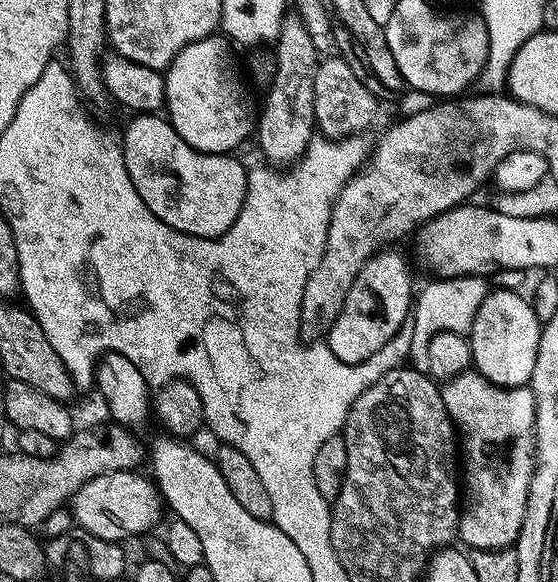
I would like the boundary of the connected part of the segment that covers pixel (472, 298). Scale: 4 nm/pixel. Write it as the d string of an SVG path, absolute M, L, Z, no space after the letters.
M480 277L439 278L428 283L419 297L417 294L412 307L413 333L409 360L411 368L425 374L430 371L427 351L432 335L440 331L467 334L488 292L487 280Z

